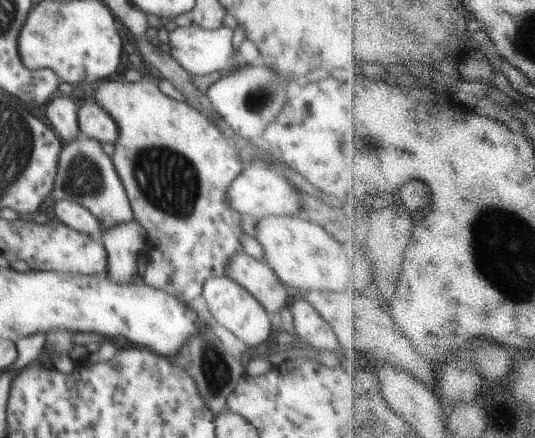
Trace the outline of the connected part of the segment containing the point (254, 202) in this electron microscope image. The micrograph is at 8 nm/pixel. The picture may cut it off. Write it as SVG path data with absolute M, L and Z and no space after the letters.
M261 164L247 165L246 170L232 182L227 191L229 204L241 215L255 217L290 217L298 216L302 208L300 190L280 174L280 171L269 169Z

